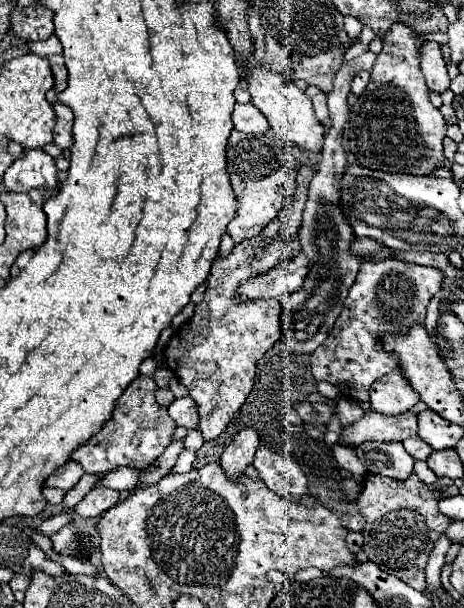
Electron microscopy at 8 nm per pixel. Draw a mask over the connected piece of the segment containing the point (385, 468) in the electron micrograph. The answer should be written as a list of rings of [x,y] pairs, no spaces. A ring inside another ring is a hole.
[[[364,442],[356,448],[356,454],[370,474],[382,474],[394,480],[406,480],[412,474],[414,458],[410,458],[400,442]]]

